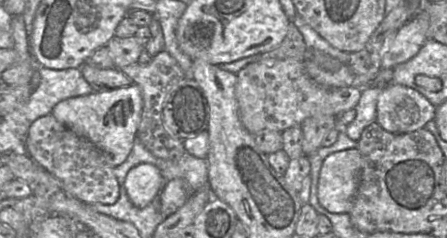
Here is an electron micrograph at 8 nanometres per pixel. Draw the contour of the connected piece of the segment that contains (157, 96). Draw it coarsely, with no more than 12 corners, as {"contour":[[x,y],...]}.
{"contour":[[166,50],[118,69],[141,89],[138,139],[155,157],[178,160],[183,140],[162,113],[186,78]]}

